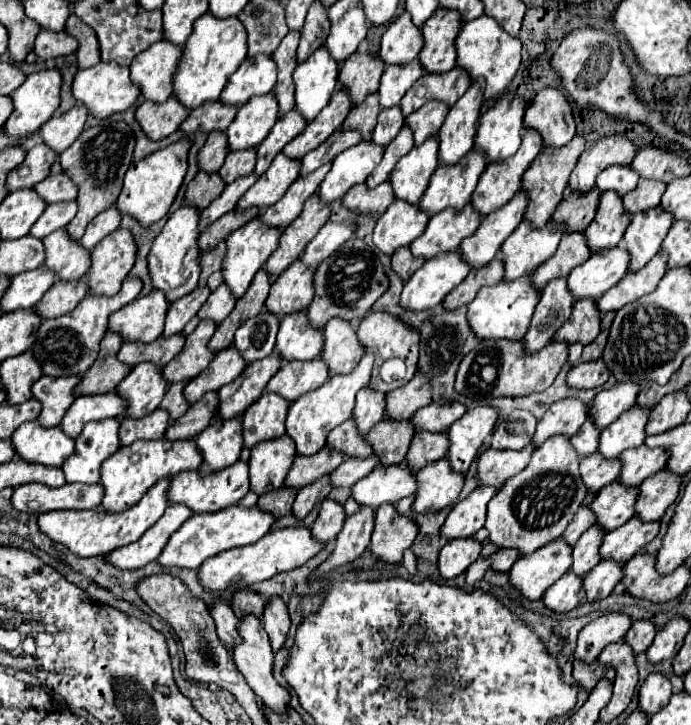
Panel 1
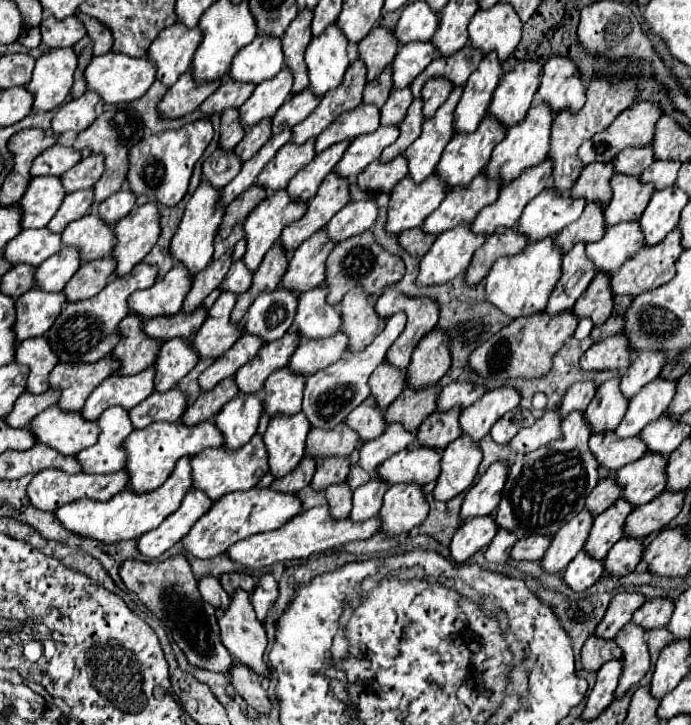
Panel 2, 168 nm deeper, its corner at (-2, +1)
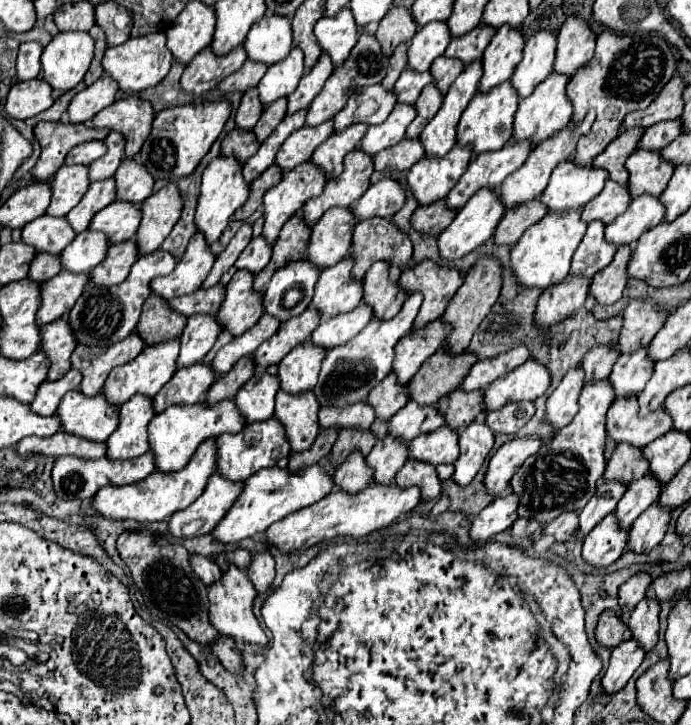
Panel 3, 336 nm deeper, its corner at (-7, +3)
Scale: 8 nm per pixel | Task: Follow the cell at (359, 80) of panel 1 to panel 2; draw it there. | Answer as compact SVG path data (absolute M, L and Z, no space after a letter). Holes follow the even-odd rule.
M376 26L362 42L358 50L358 58L366 62L368 80L374 80L396 56L398 40L394 40L394 30Z

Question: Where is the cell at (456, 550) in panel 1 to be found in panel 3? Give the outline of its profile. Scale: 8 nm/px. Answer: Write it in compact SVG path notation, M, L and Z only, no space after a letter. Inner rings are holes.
M515 494L497 496L487 508L483 508L479 512L479 516L473 518L471 530L469 530L471 542L473 544L487 542L495 534L511 528L511 524L517 518L517 514L515 514L517 504L519 504L519 498L515 498Z

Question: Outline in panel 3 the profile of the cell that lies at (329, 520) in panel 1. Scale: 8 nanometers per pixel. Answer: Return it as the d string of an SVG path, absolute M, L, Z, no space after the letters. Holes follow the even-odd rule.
M353 452L345 464L341 464L335 470L335 486L347 494L359 494L369 486L371 480L371 470L367 470L367 464L363 462L363 456L359 452Z

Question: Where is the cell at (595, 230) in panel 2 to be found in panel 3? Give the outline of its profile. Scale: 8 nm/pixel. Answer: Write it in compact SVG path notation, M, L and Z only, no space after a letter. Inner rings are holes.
M605 182L605 188L599 192L599 196L595 196L581 212L581 220L583 222L593 222L593 220L601 220L603 224L611 224L615 222L617 216L621 216L627 206L629 206L631 198L627 194L627 186L619 186L615 182Z

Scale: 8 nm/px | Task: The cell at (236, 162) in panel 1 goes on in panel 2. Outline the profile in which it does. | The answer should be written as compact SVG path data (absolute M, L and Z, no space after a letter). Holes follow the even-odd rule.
M262 120L262 124L256 124L254 128L250 128L246 132L246 136L242 138L242 142L234 148L234 152L242 158L242 162L250 160L260 148L262 144L266 144L272 136L272 120Z

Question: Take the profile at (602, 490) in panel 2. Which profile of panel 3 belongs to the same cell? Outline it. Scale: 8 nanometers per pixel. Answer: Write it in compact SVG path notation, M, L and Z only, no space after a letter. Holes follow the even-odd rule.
M617 446L613 456L607 462L603 478L617 480L623 484L631 484L631 480L639 480L647 474L647 462L639 458L641 450L635 450L633 446Z

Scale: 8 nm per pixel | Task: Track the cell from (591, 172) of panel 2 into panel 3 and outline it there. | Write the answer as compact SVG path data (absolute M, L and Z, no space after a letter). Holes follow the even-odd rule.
M623 130L613 142L611 146L607 146L595 160L593 166L607 170L609 172L609 180L625 186L627 184L627 170L623 168L623 162L631 156L631 152L635 150L635 142L641 138L643 130Z

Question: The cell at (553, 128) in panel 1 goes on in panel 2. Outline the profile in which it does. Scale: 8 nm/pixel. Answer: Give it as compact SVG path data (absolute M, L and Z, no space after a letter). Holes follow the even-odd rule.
M552 54L544 64L538 98L548 102L552 112L560 112L564 108L578 112L586 100L586 86L580 78L580 68L568 56Z

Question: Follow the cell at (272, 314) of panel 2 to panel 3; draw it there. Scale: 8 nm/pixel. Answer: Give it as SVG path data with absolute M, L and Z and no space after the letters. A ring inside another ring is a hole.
M307 260L291 262L277 270L263 292L263 308L279 322L305 312L313 298L313 288L319 278L319 268Z

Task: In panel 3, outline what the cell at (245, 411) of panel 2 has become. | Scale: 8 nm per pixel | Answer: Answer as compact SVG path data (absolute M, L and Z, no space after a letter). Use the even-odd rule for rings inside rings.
M257 372L235 396L235 404L245 420L245 424L253 424L253 422L263 422L267 418L273 416L273 404L275 404L275 394L279 390L279 380L277 376L269 376L267 372Z

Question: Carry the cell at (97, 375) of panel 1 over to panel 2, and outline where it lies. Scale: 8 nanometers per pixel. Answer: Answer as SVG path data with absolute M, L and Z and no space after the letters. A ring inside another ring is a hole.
M130 314L120 322L120 342L112 356L122 362L118 372L122 376L132 376L154 362L158 348L162 348L162 340L146 336L142 332L142 318L138 314Z

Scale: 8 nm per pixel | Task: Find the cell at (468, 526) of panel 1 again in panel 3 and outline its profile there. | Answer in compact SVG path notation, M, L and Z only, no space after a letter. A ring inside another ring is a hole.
M515 438L503 444L493 458L489 460L487 474L485 474L485 490L491 496L499 496L511 482L513 474L523 466L523 462L535 454L541 446L541 440L537 438Z

